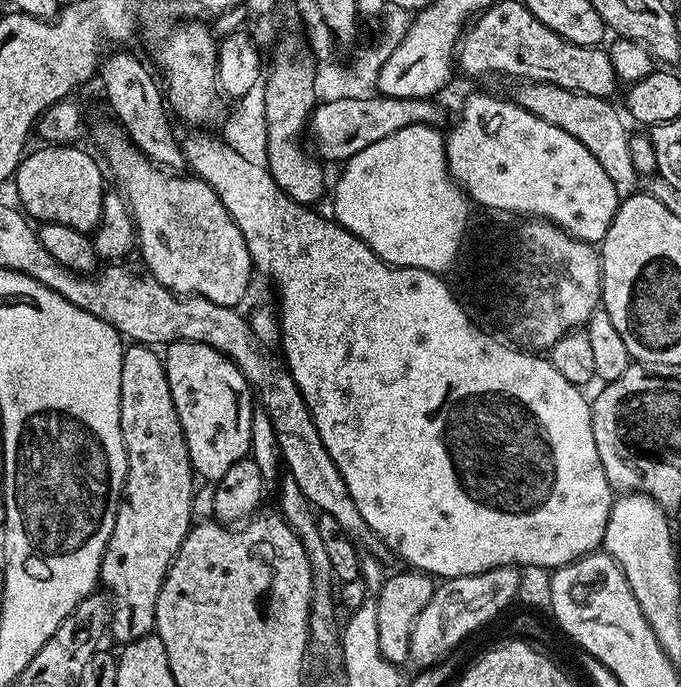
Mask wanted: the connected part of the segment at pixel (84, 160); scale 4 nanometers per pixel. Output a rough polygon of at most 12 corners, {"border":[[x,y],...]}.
{"border":[[44,144],[14,175],[33,221],[100,225],[101,161],[80,146]]}

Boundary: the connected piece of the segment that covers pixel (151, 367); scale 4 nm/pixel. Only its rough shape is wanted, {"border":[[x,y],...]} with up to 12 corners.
{"border":[[161,353],[122,354],[128,473],[100,563],[117,645],[149,635],[194,473]]}

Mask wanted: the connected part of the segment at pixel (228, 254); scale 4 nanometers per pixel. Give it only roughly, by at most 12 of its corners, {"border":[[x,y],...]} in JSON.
{"border":[[115,123],[102,160],[139,259],[178,296],[240,306],[254,269],[222,198]]}

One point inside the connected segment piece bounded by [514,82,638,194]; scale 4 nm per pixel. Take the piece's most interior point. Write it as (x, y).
(596, 123)

